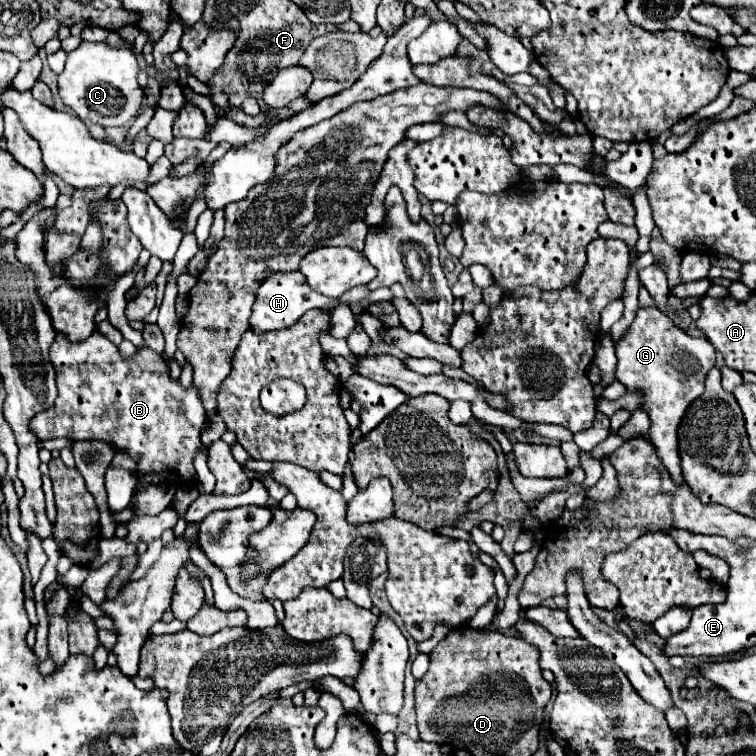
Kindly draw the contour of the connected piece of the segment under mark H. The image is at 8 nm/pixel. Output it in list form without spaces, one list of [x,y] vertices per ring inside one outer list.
[[[299,270],[273,272],[267,280],[261,282],[261,286],[257,290],[257,300],[253,304],[253,314],[249,318],[249,324],[251,324],[251,328],[255,328],[255,332],[281,330],[281,328],[289,328],[291,324],[295,324],[311,308],[329,308],[329,310],[333,310],[333,308],[341,305],[351,306],[367,301],[369,295],[370,291],[367,286],[356,286],[348,290],[339,300],[331,300],[327,296],[319,296],[317,292],[313,292]]]

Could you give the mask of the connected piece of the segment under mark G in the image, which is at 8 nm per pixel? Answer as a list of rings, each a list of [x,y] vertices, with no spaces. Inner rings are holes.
[[[647,306],[647,308],[637,308],[633,324],[627,328],[627,332],[621,336],[621,340],[615,344],[615,354],[619,358],[617,364],[617,380],[627,386],[627,390],[641,388],[645,392],[645,404],[643,408],[649,412],[651,418],[651,428],[649,428],[649,438],[653,444],[657,444],[659,458],[675,476],[677,480],[683,480],[681,476],[681,466],[679,466],[679,456],[677,456],[677,426],[679,420],[683,418],[685,408],[703,394],[705,386],[705,376],[707,372],[715,366],[715,348],[711,346],[709,340],[705,338],[691,338],[687,336],[681,328],[677,328],[659,308]]]

